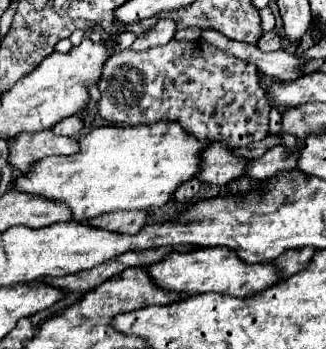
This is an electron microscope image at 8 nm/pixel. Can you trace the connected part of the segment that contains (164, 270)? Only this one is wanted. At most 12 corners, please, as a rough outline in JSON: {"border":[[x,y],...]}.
{"border":[[231,248],[171,252],[145,266],[155,286],[183,296],[245,298],[283,278]]}

